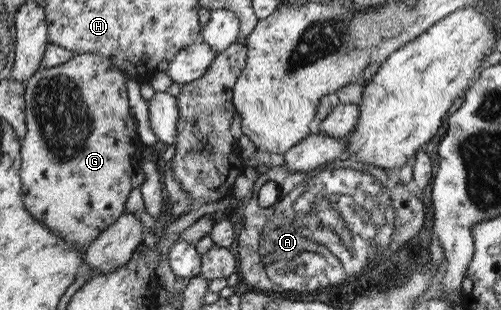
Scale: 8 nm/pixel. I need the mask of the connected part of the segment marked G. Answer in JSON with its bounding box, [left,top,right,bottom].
[19,53,143,250]

